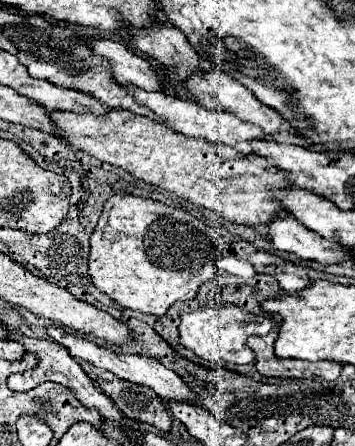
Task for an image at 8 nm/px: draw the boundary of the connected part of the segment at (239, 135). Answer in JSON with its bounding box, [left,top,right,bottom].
[128,85,268,145]

